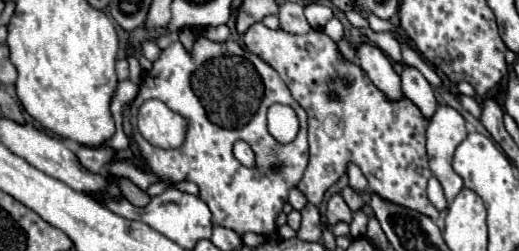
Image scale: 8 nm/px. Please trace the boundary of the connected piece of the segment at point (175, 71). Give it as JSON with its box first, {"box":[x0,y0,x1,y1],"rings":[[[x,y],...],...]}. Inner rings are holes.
{"box":[106,35,308,235],"rings":[[[200,35],[190,51],[180,41],[162,49],[160,57],[152,63],[152,69],[142,77],[140,91],[130,105],[130,123],[132,139],[148,169],[136,167],[132,159],[118,159],[106,167],[108,175],[130,179],[142,191],[156,181],[194,181],[200,187],[200,199],[212,211],[212,223],[228,227],[238,235],[246,231],[258,235],[274,233],[276,217],[288,199],[288,191],[298,185],[308,165],[306,111],[296,103],[284,81],[266,61],[232,39],[216,43]],[[148,99],[164,101],[174,113],[186,119],[186,139],[178,149],[154,147],[138,133],[138,127],[134,125],[136,113]],[[274,103],[290,105],[300,119],[298,137],[288,145],[278,143],[266,129],[266,111]],[[236,139],[242,139],[252,147],[256,167],[248,169],[234,159],[232,145]]]}

